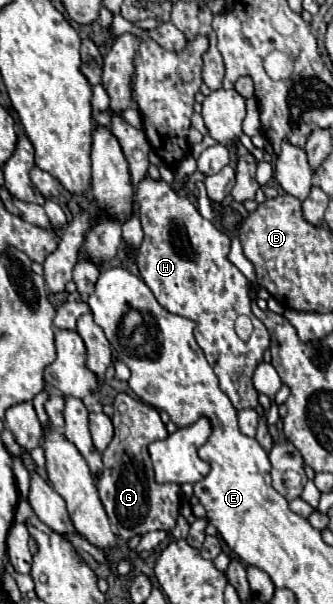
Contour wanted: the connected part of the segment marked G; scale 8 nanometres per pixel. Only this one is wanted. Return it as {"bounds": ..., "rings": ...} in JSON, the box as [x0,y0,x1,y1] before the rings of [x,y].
{"bounds":[97,393,181,541],"rings":[[[119,393],[113,401],[113,407],[115,437],[103,451],[103,473],[101,477],[97,477],[99,497],[109,515],[111,527],[125,541],[133,539],[135,535],[145,535],[149,531],[171,531],[179,517],[181,489],[177,483],[155,483],[147,451],[149,443],[167,437],[167,429],[159,417],[159,411],[135,397],[129,397],[127,393]]]}

